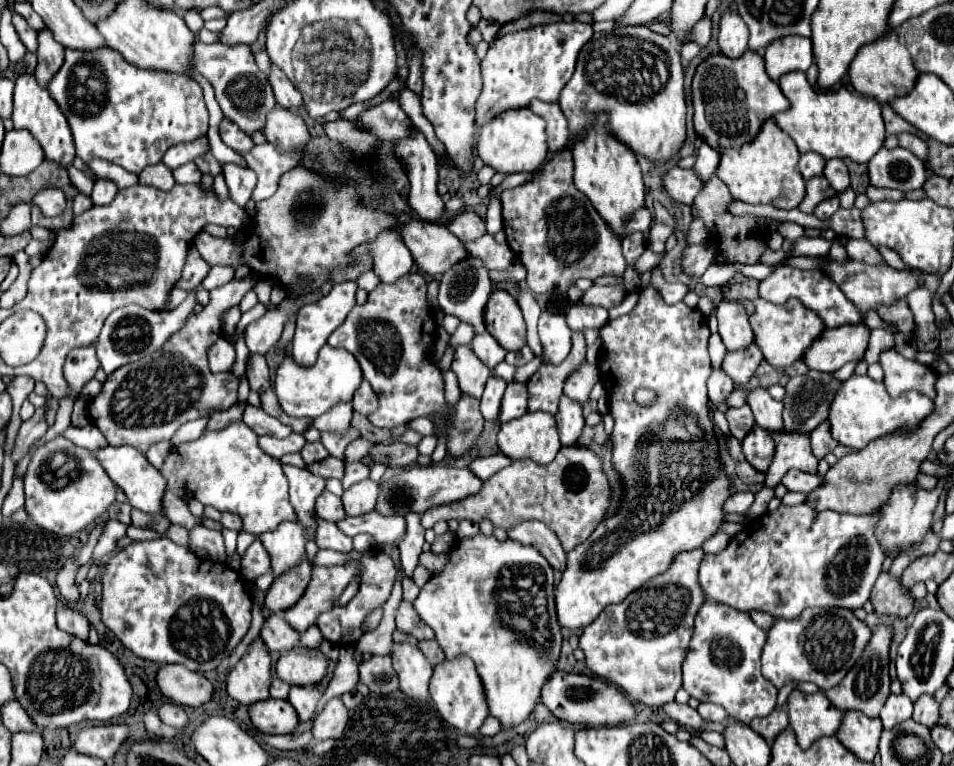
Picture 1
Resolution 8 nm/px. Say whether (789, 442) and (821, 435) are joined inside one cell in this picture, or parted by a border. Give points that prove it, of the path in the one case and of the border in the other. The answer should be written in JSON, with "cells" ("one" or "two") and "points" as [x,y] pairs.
{"cells":"two","points":[[809,436],[812,453],[814,454],[814,457],[816,457],[816,459],[819,460]]}

